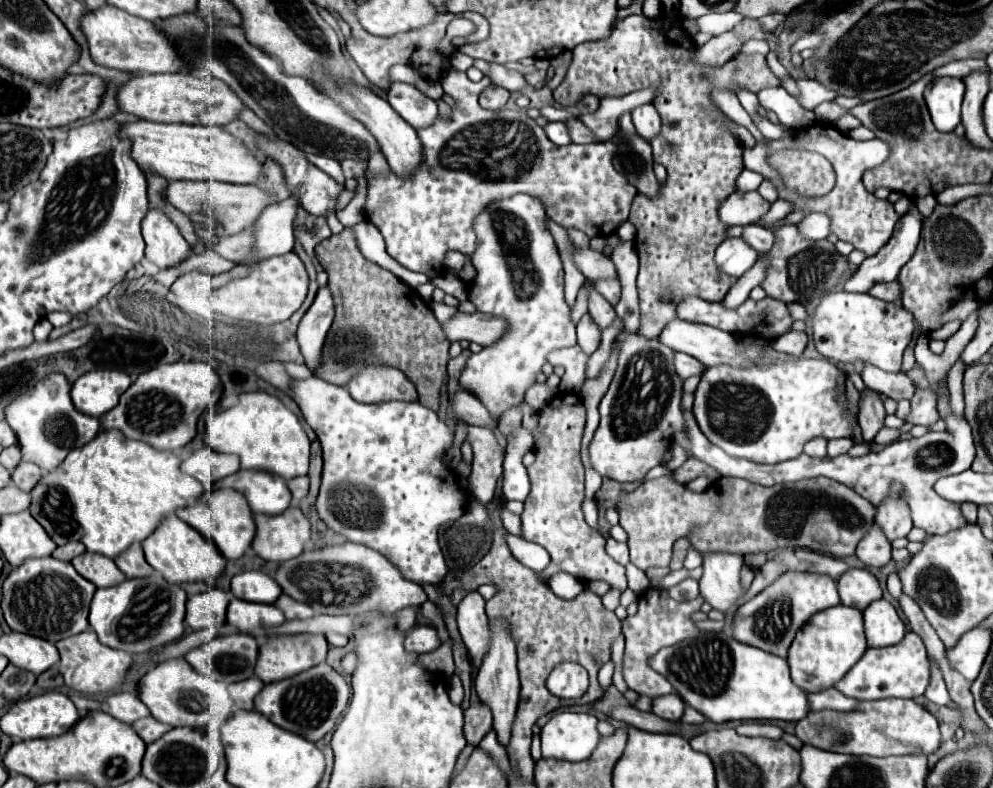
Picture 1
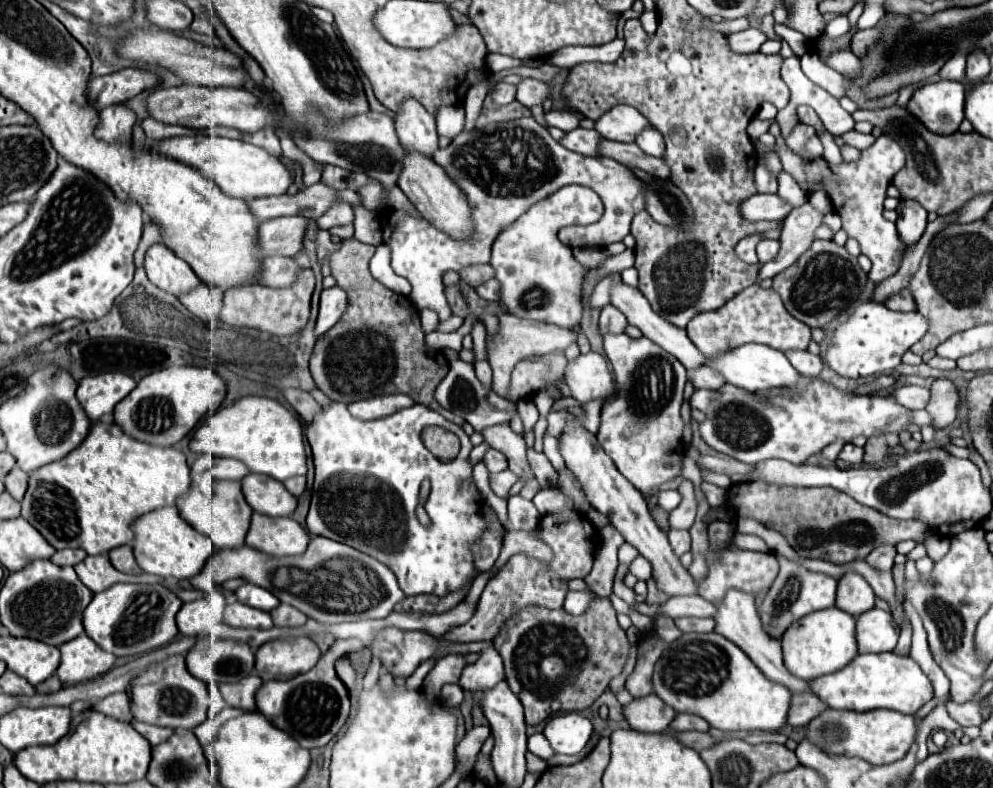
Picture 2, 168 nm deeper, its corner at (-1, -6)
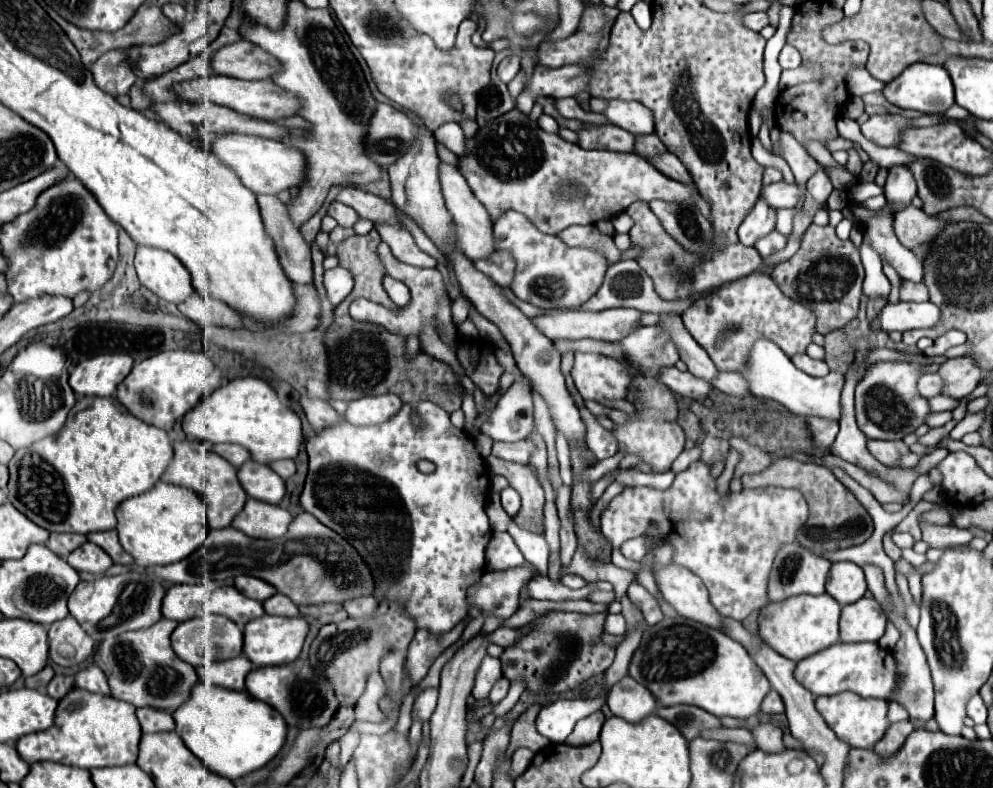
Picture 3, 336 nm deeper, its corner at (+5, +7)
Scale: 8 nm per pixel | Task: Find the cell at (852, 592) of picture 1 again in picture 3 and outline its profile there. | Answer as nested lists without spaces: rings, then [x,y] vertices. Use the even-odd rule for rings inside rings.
[[[852,561],[832,563],[830,575],[826,581],[826,593],[832,595],[842,607],[858,601],[866,593],[864,571]]]

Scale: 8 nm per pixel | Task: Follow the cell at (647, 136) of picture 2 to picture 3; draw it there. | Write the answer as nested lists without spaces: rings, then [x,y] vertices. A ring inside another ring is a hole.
[[[648,133],[648,135],[636,135],[636,151],[638,153],[646,153],[646,155],[656,155],[656,153],[664,153],[666,147],[664,143],[656,137],[656,133]]]

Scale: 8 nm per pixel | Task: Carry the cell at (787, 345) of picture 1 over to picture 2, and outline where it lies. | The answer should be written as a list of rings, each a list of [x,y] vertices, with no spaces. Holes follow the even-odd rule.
[[[790,350],[790,352],[786,352],[786,358],[806,378],[818,378],[818,374],[824,368],[822,358],[810,354],[808,350]]]

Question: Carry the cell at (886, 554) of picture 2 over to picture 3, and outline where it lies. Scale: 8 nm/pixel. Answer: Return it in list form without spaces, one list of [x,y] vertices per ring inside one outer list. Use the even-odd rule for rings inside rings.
[[[866,563],[862,569],[866,573],[866,583],[868,583],[870,593],[874,595],[874,599],[880,605],[884,605],[884,597],[886,597],[884,591],[886,591],[886,587],[884,587],[884,573],[882,573],[882,569],[876,567],[876,565],[870,565],[870,563]]]

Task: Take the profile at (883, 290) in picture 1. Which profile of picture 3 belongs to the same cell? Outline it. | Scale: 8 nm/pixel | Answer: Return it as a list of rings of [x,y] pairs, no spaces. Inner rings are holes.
[[[902,281],[900,283],[900,301],[928,301],[928,289],[924,283]]]

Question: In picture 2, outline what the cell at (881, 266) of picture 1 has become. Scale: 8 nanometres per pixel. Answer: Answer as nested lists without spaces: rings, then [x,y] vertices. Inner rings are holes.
[[[900,198],[900,204],[898,204],[896,212],[898,212],[896,228],[900,232],[900,238],[902,238],[904,246],[916,244],[920,240],[920,236],[924,234],[924,228],[928,224],[926,210],[916,200]]]

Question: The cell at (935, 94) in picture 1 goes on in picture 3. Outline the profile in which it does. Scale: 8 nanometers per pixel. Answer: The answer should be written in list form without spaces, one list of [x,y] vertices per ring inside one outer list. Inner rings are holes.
[[[914,63],[884,87],[884,97],[902,109],[916,109],[928,115],[944,115],[954,105],[954,85],[948,71],[940,65]]]

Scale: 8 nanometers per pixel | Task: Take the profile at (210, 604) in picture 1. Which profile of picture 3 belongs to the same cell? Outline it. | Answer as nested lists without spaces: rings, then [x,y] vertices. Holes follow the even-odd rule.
[[[172,585],[162,601],[162,615],[178,623],[198,615],[202,601],[206,599],[204,585]]]

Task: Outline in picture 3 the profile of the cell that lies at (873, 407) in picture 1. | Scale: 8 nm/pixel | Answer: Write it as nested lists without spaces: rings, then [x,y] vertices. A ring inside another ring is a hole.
[[[870,439],[868,441],[868,451],[882,463],[882,465],[888,465],[892,467],[900,455],[908,453],[908,447],[904,445],[904,441],[876,441],[876,439]]]

